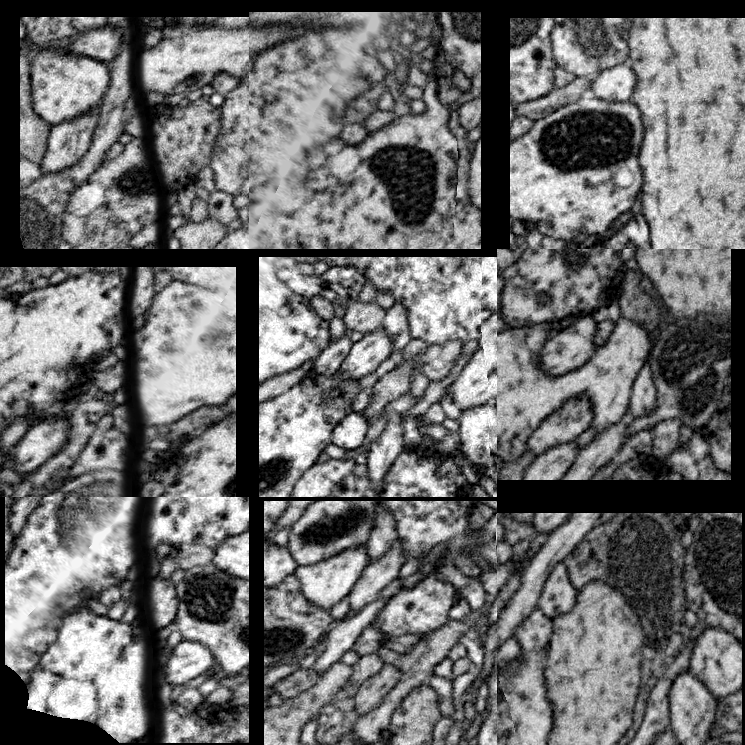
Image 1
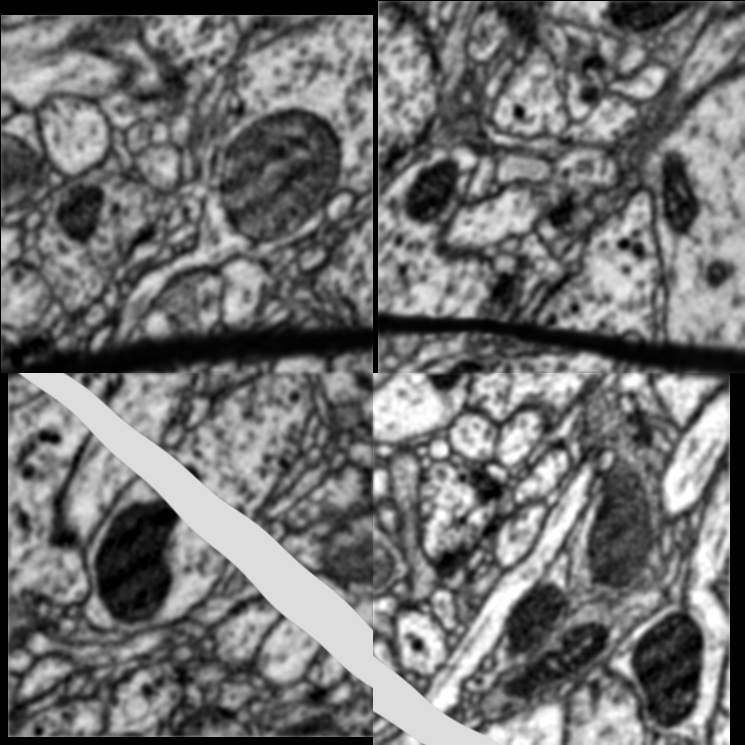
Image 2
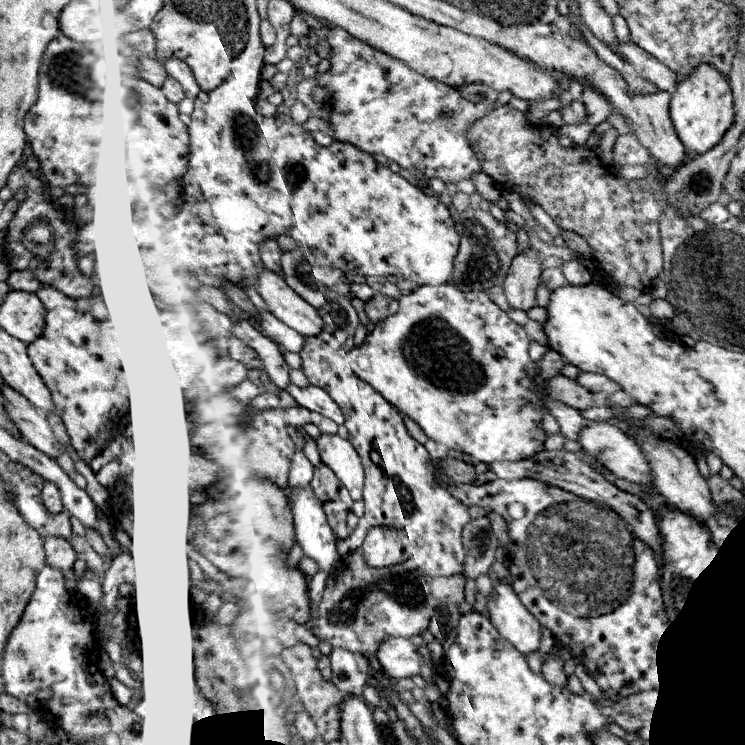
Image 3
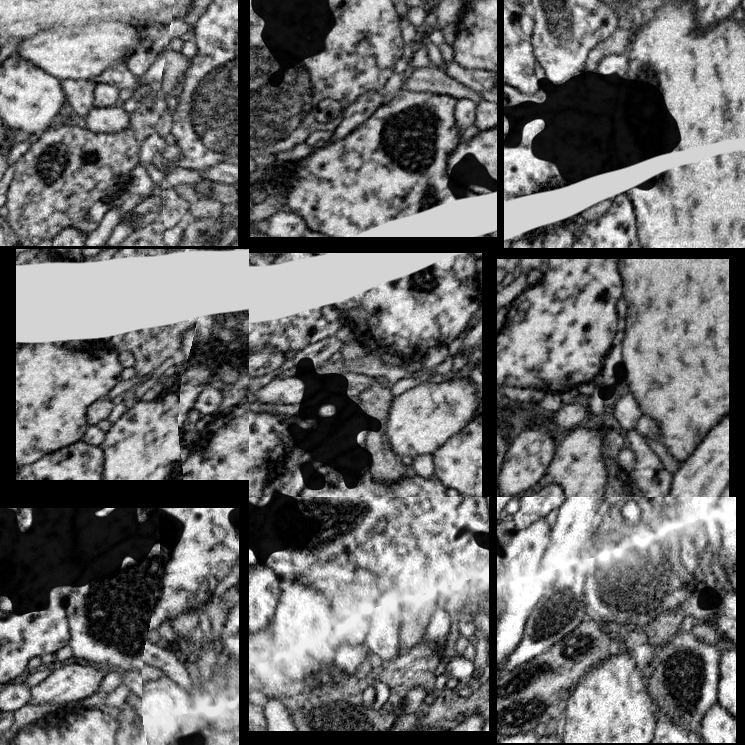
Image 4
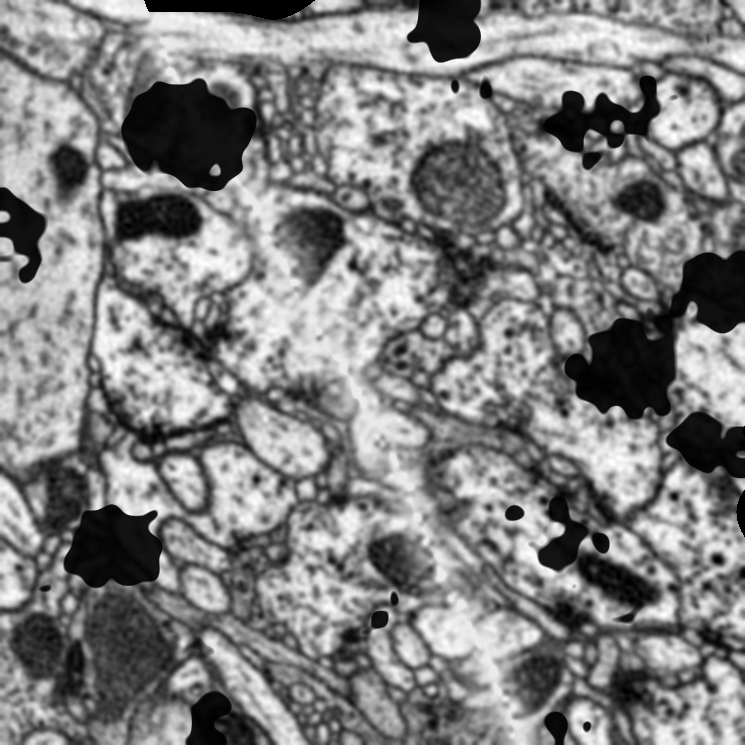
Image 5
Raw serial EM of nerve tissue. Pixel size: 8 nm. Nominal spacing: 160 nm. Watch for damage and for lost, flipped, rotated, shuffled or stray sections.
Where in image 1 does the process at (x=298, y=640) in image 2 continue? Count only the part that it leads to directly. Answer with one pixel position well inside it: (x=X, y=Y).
(x=326, y=584)

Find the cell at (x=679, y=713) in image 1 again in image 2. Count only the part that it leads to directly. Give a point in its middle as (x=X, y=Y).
(x=725, y=736)

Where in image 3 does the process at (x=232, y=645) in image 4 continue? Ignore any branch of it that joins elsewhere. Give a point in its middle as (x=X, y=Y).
(x=382, y=546)

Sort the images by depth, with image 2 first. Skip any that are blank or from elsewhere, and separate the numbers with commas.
2, 4, 5, 1, 3

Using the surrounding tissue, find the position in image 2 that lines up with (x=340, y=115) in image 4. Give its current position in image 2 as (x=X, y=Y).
(x=361, y=185)

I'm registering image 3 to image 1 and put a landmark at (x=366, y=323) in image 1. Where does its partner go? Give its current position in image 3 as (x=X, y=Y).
(x=312, y=297)

